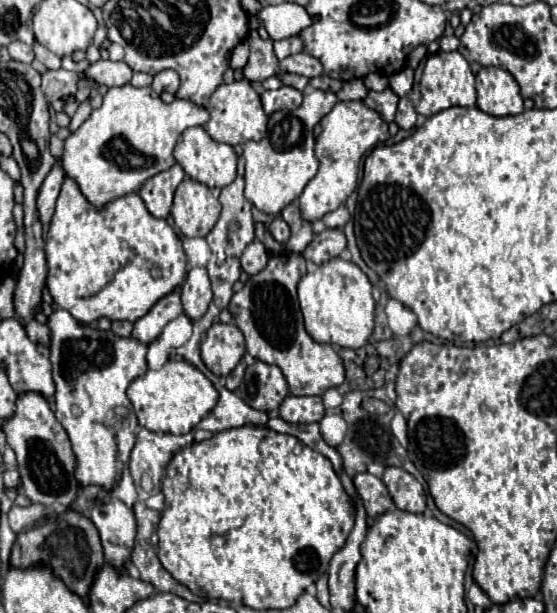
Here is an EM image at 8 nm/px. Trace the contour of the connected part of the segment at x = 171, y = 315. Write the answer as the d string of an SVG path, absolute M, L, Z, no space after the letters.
M176 288L170 294L166 294L164 298L160 298L146 316L142 316L140 320L134 322L132 338L142 340L142 344L150 344L154 338L160 336L162 328L170 320L178 318L180 314L184 314L184 310L182 310L182 302L180 302L180 288Z

